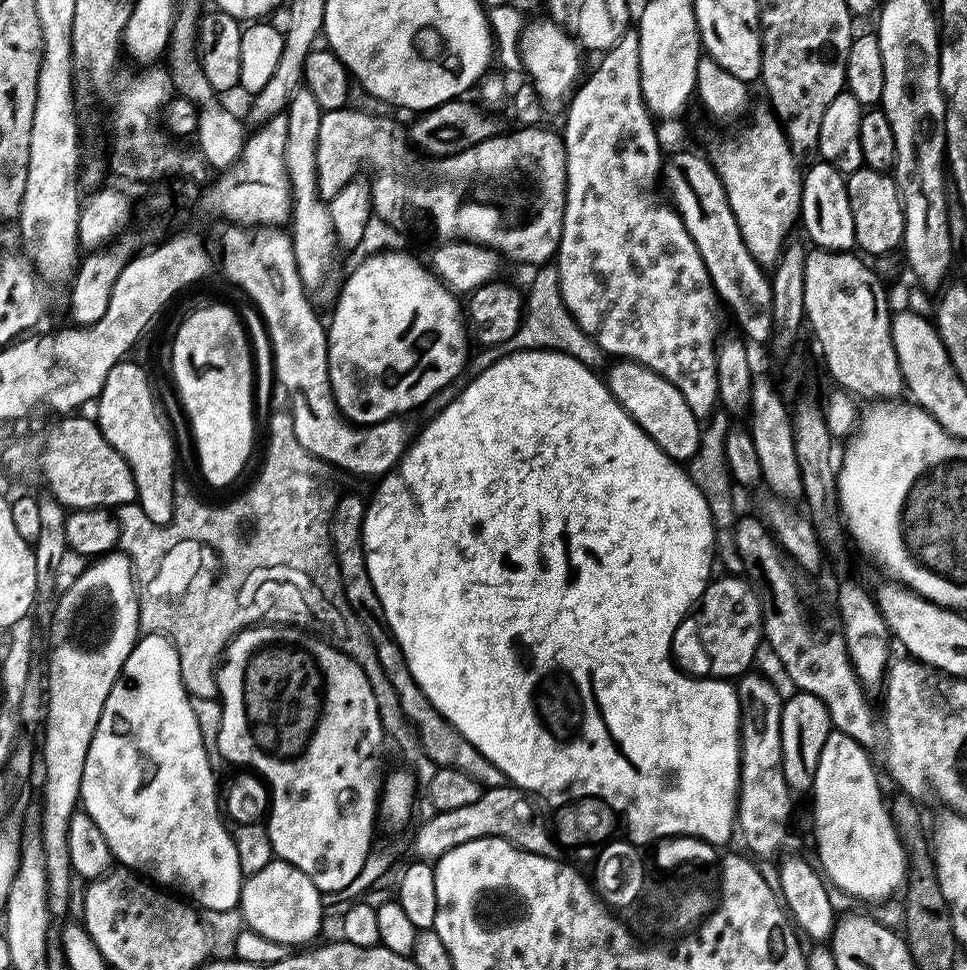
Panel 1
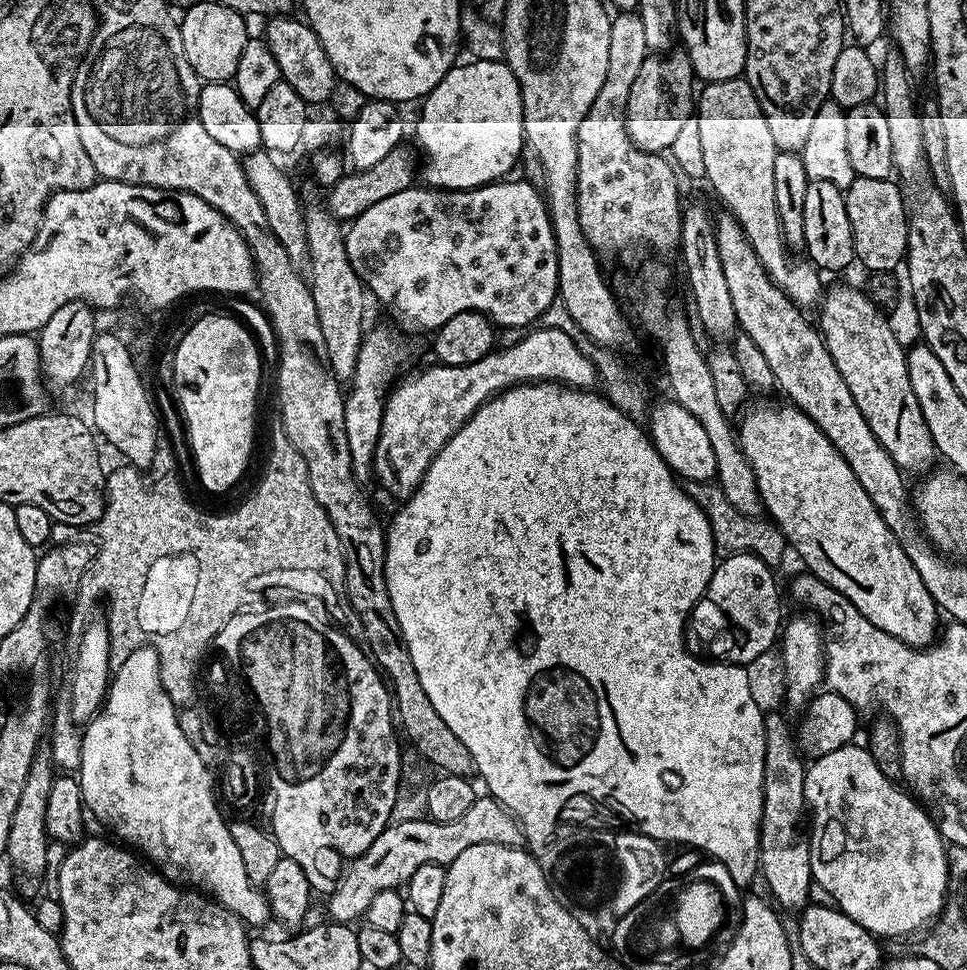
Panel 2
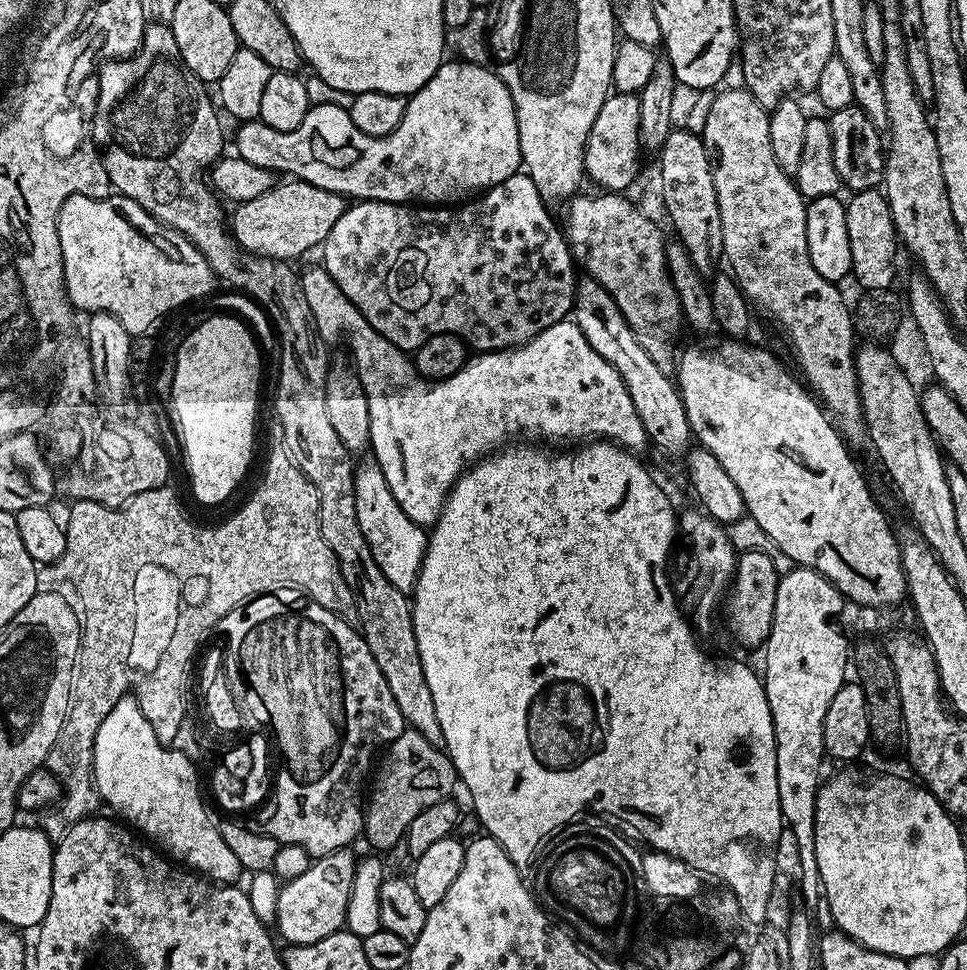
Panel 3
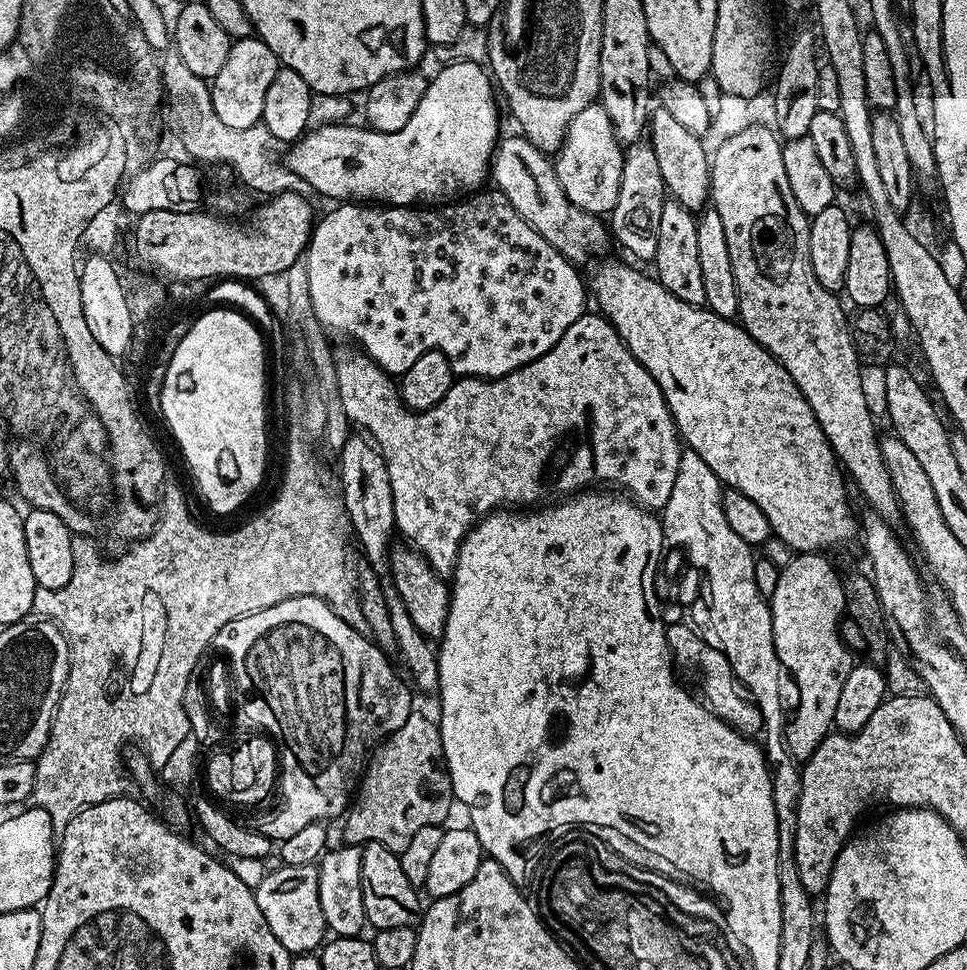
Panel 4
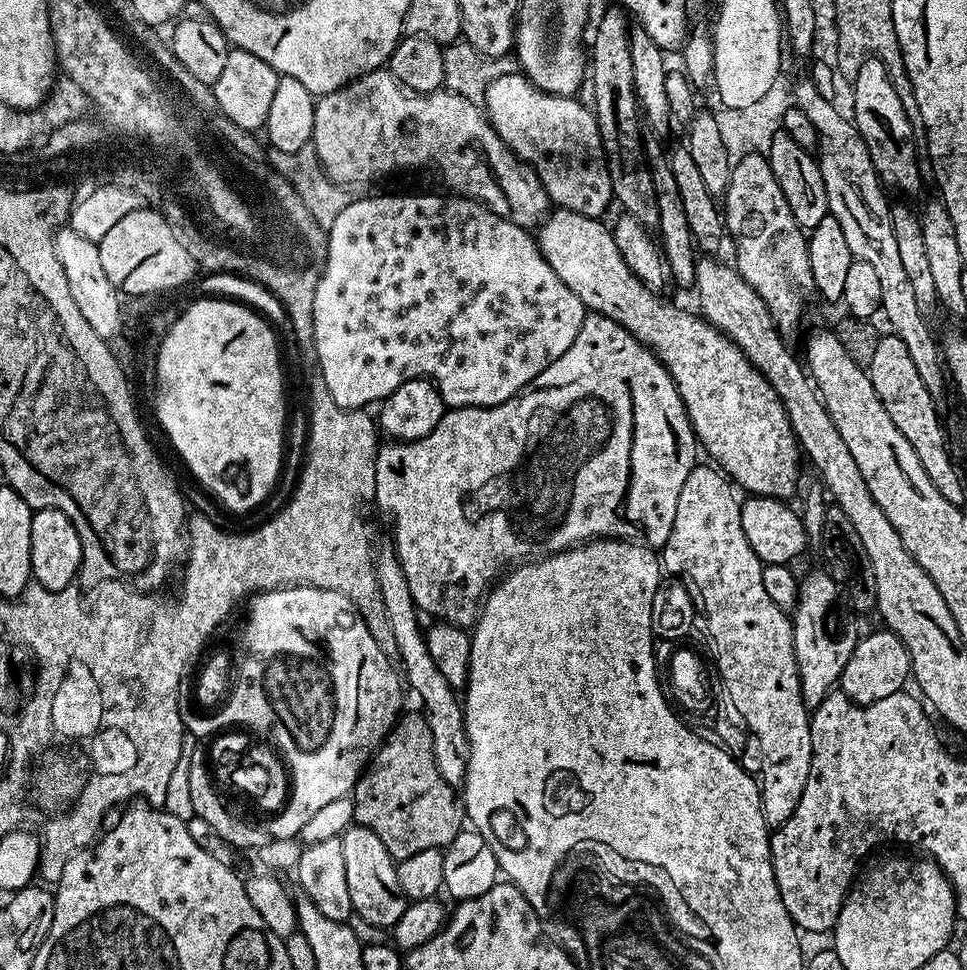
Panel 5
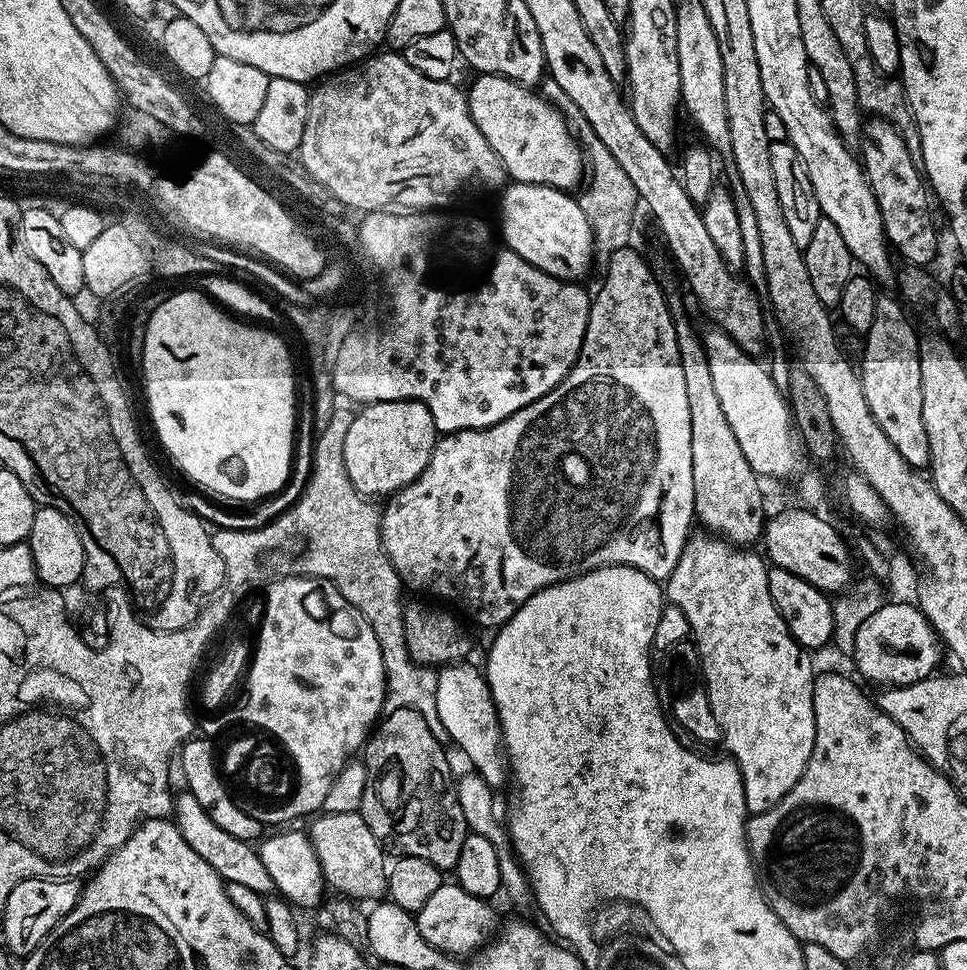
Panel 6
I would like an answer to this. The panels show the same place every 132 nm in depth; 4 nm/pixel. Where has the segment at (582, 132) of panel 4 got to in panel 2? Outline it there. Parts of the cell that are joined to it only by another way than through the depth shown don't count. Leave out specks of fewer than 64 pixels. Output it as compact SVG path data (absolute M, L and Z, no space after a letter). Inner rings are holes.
M673 50L667 54L650 54L630 86L630 98L624 107L622 128L628 131L628 140L644 152L667 153L682 126L694 116L694 73L687 52Z

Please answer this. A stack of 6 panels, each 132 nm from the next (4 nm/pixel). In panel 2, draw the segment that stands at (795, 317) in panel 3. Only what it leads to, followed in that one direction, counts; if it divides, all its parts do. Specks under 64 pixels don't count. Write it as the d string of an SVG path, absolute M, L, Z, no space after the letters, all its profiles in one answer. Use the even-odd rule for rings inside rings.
M743 78L713 80L705 83L703 87L701 92L699 89L698 99L694 104L694 118L698 122L699 140L702 141L706 184L716 191L717 198L728 207L725 209L742 226L754 254L758 254L762 266L766 266L766 274L770 274L772 281L801 310L808 310L811 304L812 307L819 305L822 299L821 273L815 264L804 258L795 260L797 257L786 251L778 207L774 198L774 160L777 150L774 146L774 138L770 134L770 125L767 124L766 118L758 106L758 98L754 94L754 90Z

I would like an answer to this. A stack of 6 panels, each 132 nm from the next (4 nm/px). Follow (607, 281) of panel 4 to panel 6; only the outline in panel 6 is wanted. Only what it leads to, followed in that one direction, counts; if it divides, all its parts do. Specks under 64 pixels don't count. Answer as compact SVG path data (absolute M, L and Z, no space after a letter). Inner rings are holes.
M515 182L509 183L509 188L505 187L499 193L500 196L500 232L498 228L498 236L502 241L504 247L514 250L514 254L518 254L518 258L522 258L526 262L530 262L530 266L534 266L538 270L542 270L546 274L550 274L559 280L570 280L573 282L583 281L583 276L588 271L593 271L593 241L591 234L591 224L587 221L586 216L582 212L581 206L577 197L571 191L563 188L551 188L550 186L542 186L541 184L517 184Z

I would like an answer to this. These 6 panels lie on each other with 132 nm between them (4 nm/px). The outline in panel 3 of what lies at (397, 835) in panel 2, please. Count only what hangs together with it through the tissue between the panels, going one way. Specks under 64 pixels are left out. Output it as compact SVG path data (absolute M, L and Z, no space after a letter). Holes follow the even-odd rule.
M341 850L338 852L332 852L329 856L317 856L313 859L312 864L307 868L306 871L302 874L298 874L298 878L294 878L293 880L283 881L279 886L280 892L277 891L275 893L276 897L276 918L274 921L275 931L278 933L280 931L280 936L284 939L283 943L285 945L290 944L309 944L310 942L318 942L322 938L326 938L330 934L334 934L335 932L341 931L345 927L344 919L346 918L346 906L350 902L350 890L352 889L352 879L354 878L354 874L356 873L356 866L358 863L357 857L351 856L351 851Z

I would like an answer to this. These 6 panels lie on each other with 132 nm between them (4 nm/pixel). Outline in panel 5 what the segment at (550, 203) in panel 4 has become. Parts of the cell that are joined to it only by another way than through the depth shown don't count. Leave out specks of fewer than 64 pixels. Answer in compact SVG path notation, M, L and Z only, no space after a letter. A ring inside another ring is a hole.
M387 67L377 68L375 72L365 72L357 80L351 80L346 86L342 86L338 90L334 90L330 94L321 96L316 100L311 146L316 151L317 158L324 169L325 175L332 182L343 186L365 186L364 184L370 183L371 180L380 180L383 176L390 175L391 172L404 172L407 168L436 168L437 174L452 187L449 189L453 193L463 194L469 198L479 197L483 203L491 207L492 211L500 216L508 217L508 219L513 220L520 227L527 229L535 227L550 208L548 195L541 184L541 180L537 178L536 171L531 166L525 164L520 157L515 156L511 148L504 145L502 138L489 124L487 115L479 107L472 105L466 98L459 96L457 93L447 90L438 92L409 92L404 85L396 81Z

